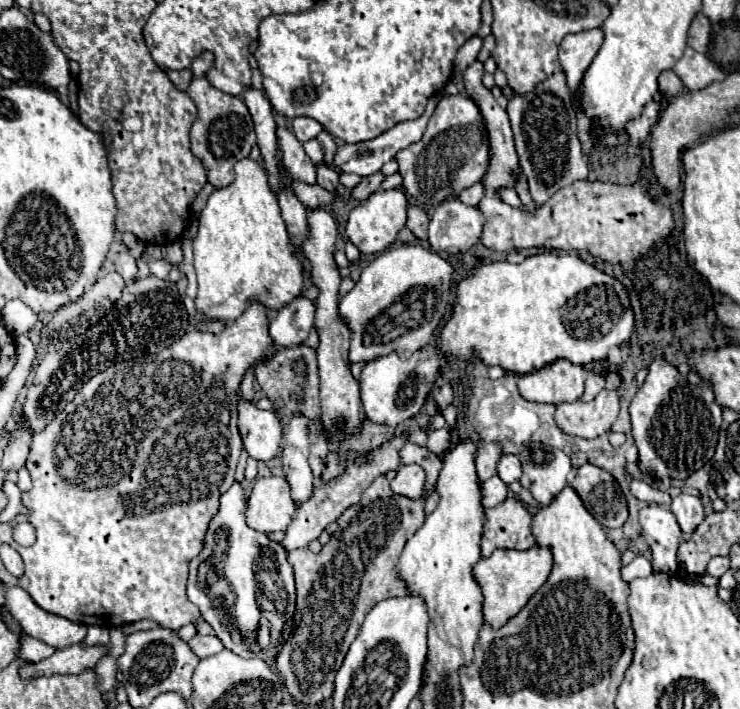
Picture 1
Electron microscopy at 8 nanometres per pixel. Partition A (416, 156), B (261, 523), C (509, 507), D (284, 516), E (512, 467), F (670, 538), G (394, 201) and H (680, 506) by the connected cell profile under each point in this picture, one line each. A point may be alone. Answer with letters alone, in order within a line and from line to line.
A
B D
C
E
F
G
H

